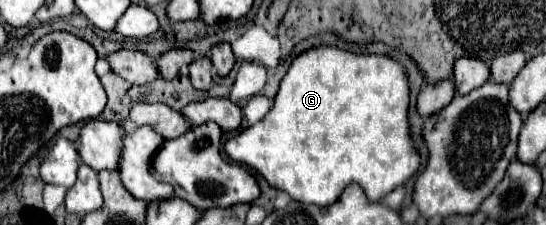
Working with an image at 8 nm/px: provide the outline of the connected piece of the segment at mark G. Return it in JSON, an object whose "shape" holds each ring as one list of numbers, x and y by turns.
{"shape":[[333,45,307,49,293,59,273,109,259,123,231,137,225,143,225,151,231,159,259,171,269,185,287,191,297,201,331,205,353,181,365,189,371,201,379,201,421,167,421,153,411,139,407,69,387,55,359,55]]}

